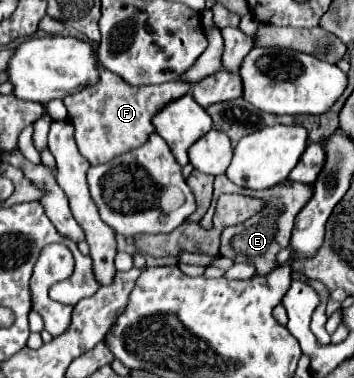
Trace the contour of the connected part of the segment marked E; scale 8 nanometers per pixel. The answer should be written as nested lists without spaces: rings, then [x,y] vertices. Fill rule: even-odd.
[[[224,174],[216,176],[214,182],[214,198],[212,198],[212,206],[216,204],[220,194],[228,194],[228,192],[236,192],[236,194],[244,194],[244,196],[254,196],[254,198],[262,198],[266,200],[266,208],[256,214],[254,218],[246,220],[244,224],[238,226],[230,226],[222,232],[222,244],[220,244],[220,256],[228,256],[234,262],[252,262],[258,270],[258,274],[268,274],[270,270],[278,268],[276,254],[288,246],[290,240],[290,232],[294,228],[294,218],[296,214],[304,208],[304,204],[312,198],[312,184],[300,184],[300,182],[282,182],[280,186],[272,186],[268,190],[244,190],[236,184],[232,184]]]

